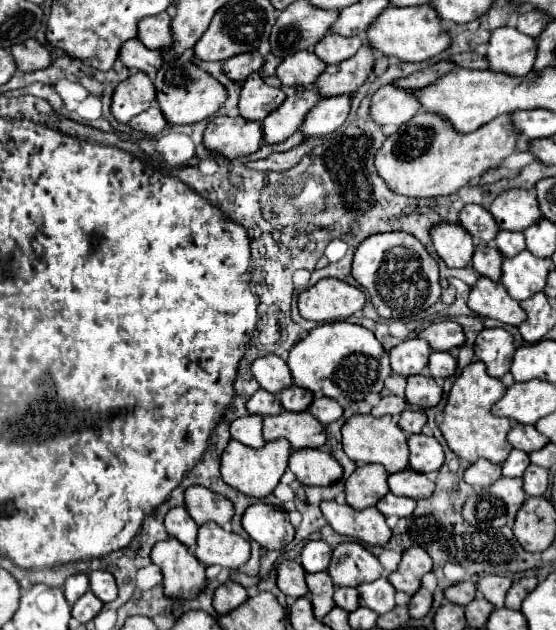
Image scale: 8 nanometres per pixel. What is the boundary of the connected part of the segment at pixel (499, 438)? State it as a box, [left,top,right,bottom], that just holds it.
[438,361,512,463]

